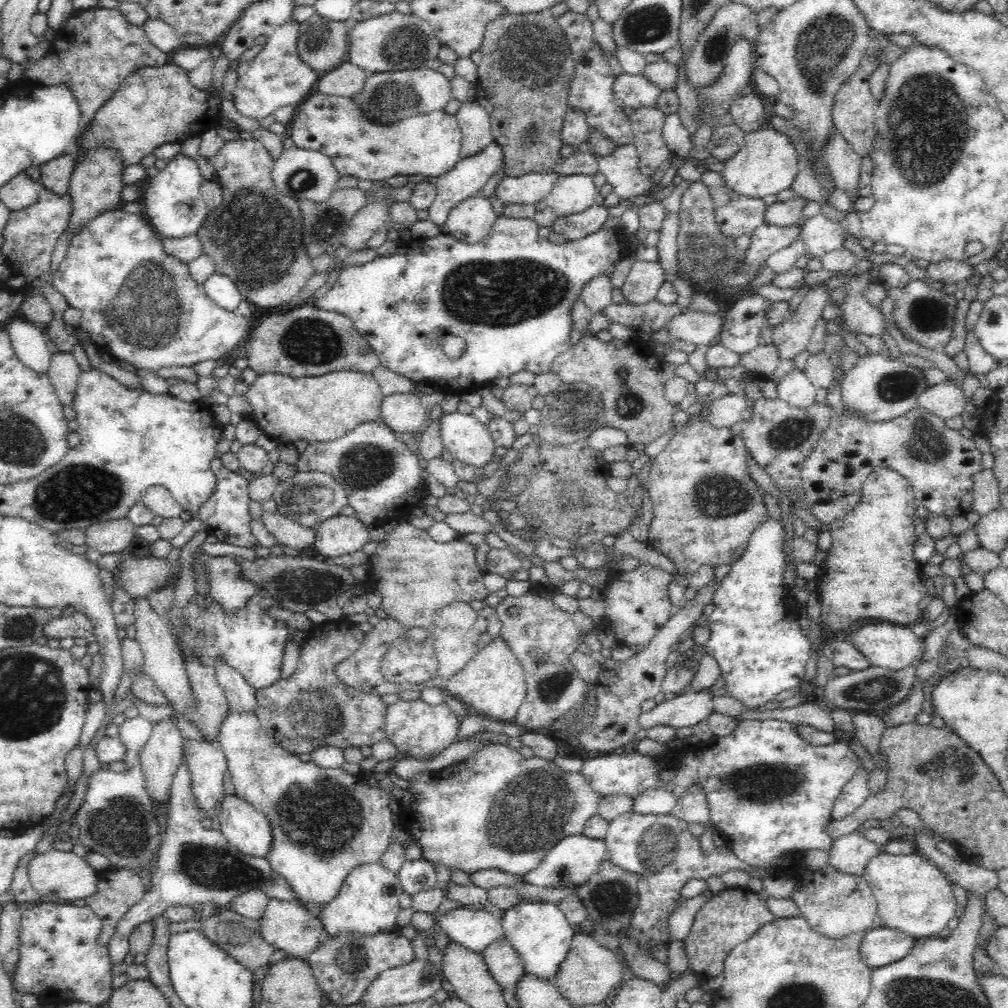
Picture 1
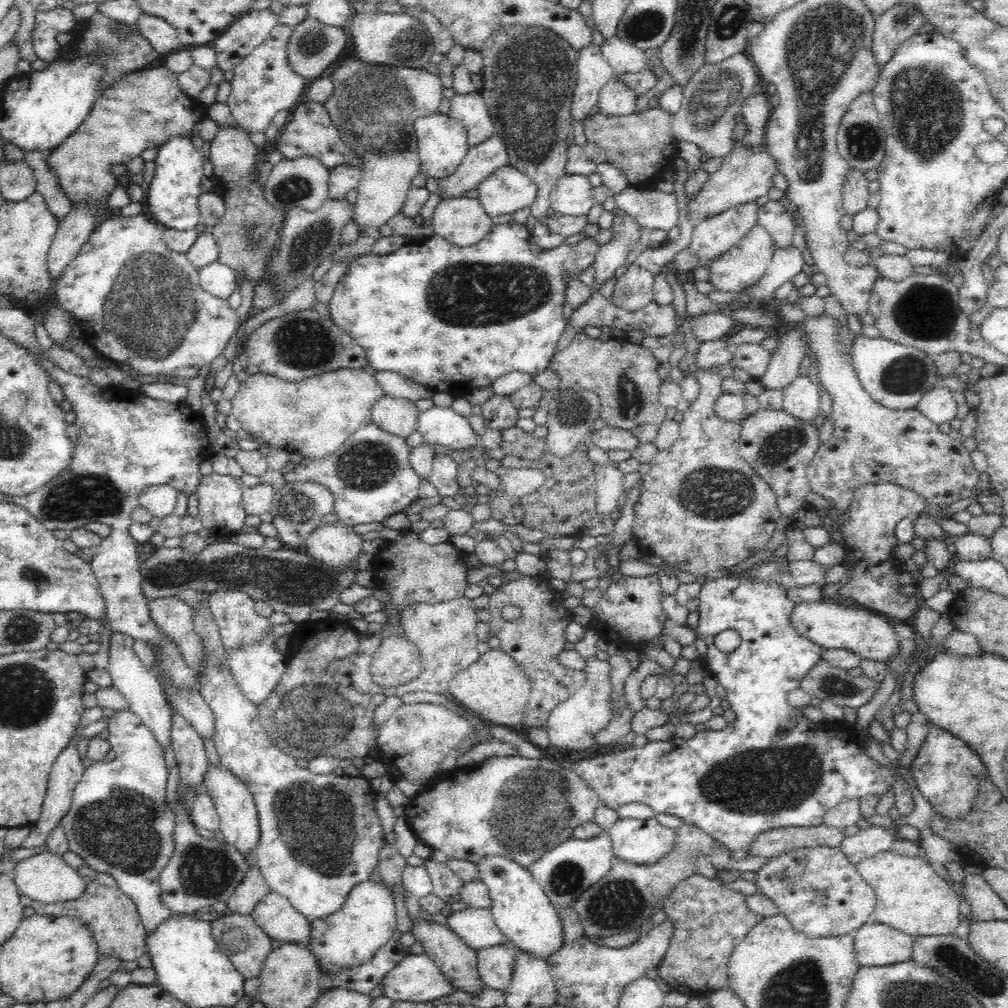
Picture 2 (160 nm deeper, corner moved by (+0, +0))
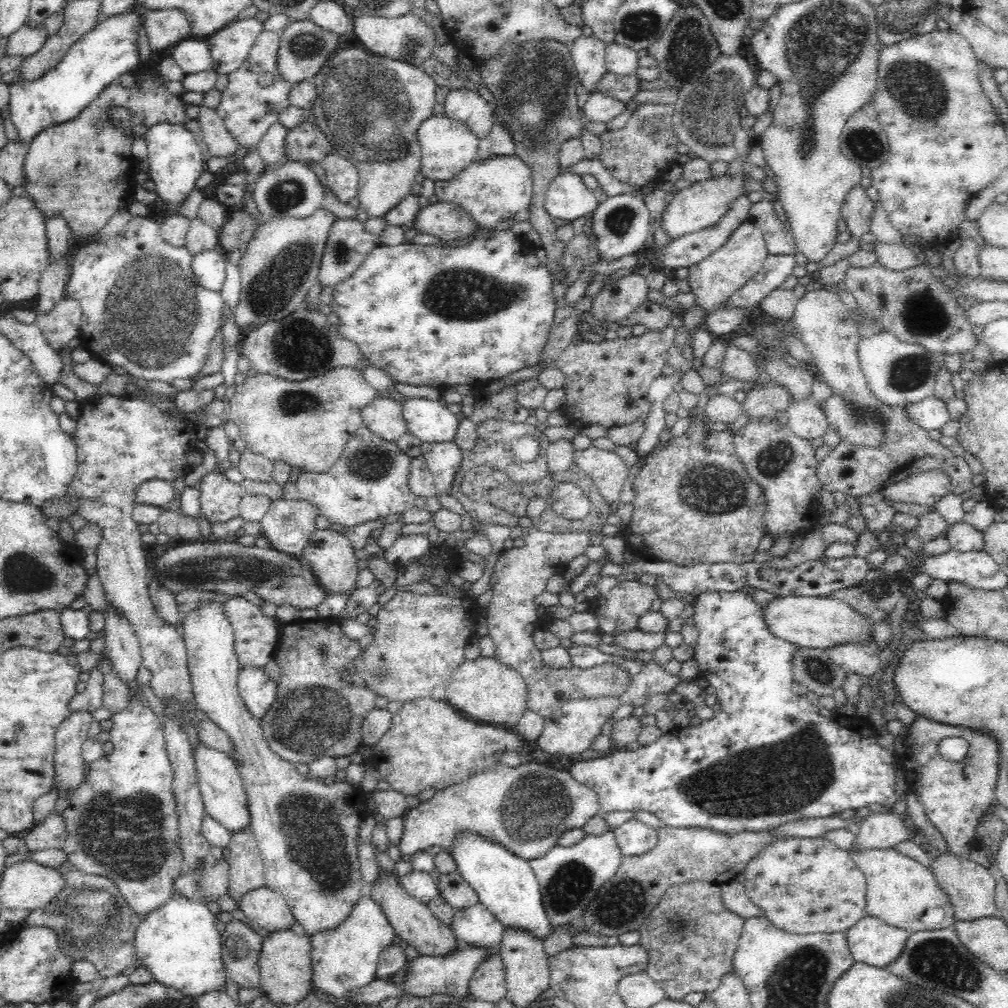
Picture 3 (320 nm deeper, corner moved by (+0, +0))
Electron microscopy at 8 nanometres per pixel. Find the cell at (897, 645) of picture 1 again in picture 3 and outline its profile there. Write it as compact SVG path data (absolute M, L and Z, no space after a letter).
M776 596L763 607L763 618L768 630L776 638L804 648L822 650L842 644L842 642L864 642L873 638L871 626L873 621L860 615L845 602L834 598L816 596Z

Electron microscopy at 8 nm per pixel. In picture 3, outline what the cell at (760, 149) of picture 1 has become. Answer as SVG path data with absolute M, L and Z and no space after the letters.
M742 172L733 177L728 177L726 174L719 177L714 175L708 180L689 184L686 188L675 189L670 194L659 224L670 240L713 226L726 214L735 200L741 198L744 180L746 177Z

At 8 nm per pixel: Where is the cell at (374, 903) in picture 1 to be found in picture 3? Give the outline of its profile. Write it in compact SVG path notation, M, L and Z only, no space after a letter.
M362 896L357 905L350 911L349 917L335 929L316 933L310 937L311 965L313 970L312 986L316 993L326 994L334 998L350 998L357 993L363 986L369 985L376 979L377 964L382 950L394 940L394 929L390 926L386 916L382 914L380 905L376 905L372 897Z

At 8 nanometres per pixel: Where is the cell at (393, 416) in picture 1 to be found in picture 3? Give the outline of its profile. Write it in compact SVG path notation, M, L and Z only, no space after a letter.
M376 397L360 410L360 417L362 424L384 441L397 441L407 433L402 405L396 400Z

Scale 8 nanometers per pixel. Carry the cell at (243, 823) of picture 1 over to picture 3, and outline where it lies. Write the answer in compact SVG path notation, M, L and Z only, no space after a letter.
M198 740L194 752L192 752L195 764L196 783L202 795L202 802L206 814L223 824L232 834L238 830L247 828L250 824L250 811L248 810L247 792L245 791L244 779L237 769L232 757L214 750Z

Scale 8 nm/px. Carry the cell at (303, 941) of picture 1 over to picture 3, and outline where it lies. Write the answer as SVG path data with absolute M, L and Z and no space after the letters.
M266 885L242 894L238 909L254 925L266 928L269 932L290 928L294 924L294 917L286 900Z

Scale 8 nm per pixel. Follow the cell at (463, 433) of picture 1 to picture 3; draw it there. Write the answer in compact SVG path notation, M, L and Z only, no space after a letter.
M404 397L400 401L402 405L402 416L406 421L407 432L414 434L423 442L446 442L452 440L458 428L456 413L449 411L443 403L425 397Z

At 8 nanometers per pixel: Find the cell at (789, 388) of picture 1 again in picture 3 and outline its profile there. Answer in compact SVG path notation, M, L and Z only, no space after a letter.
M812 399L789 401L787 425L796 437L807 441L823 437L829 427L822 407Z

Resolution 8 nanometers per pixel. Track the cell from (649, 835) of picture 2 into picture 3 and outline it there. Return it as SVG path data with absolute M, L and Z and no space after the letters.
M632 818L614 831L624 856L640 856L652 850L658 842L658 830Z

